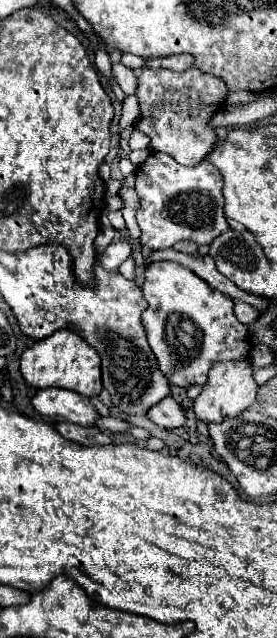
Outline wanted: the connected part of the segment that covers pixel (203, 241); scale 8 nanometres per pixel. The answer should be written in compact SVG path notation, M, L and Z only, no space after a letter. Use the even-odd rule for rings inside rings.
M153 151L135 173L135 191L141 199L136 214L141 230L139 243L151 251L167 249L183 239L195 241L197 245L209 245L223 229L227 229L223 177L207 159L195 167L187 167L167 153Z

